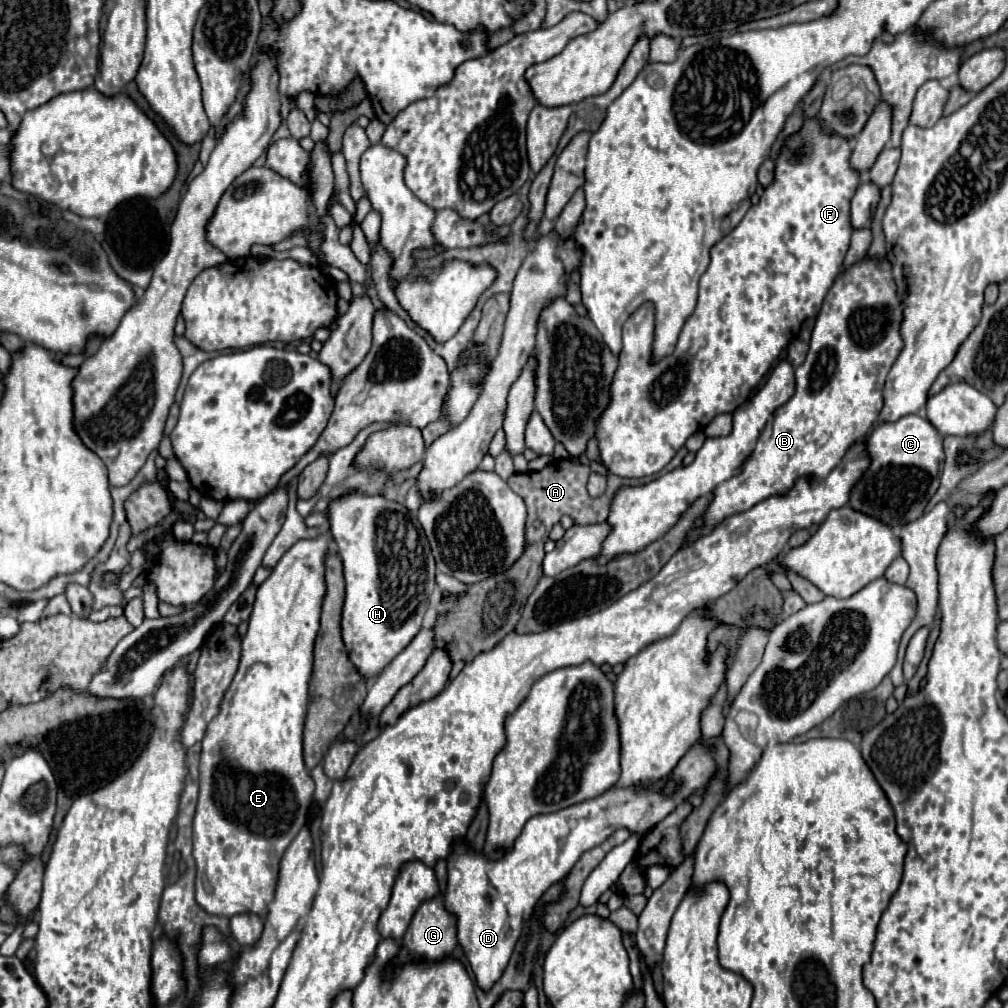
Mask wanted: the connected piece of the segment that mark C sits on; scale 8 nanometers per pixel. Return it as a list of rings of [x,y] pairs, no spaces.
[[[906,415],[894,423],[878,423],[866,443],[872,465],[858,481],[858,487],[852,489],[848,505],[894,527],[918,519],[940,485],[940,467],[944,463],[942,441],[944,437],[936,427],[920,415]]]

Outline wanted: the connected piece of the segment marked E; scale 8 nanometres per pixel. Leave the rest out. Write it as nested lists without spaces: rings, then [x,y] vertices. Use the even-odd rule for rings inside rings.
[[[318,535],[314,539],[302,539],[294,543],[276,563],[272,569],[270,577],[256,589],[256,601],[252,605],[252,613],[248,619],[248,631],[242,637],[242,655],[238,663],[238,671],[234,675],[232,685],[224,693],[224,699],[220,703],[220,713],[208,723],[206,735],[202,739],[202,755],[200,755],[200,797],[198,797],[198,807],[196,807],[196,817],[194,817],[194,859],[198,865],[198,875],[196,875],[196,901],[202,909],[214,915],[224,915],[224,917],[234,917],[242,913],[254,913],[258,917],[266,917],[268,913],[268,903],[274,899],[274,889],[278,881],[278,869],[280,869],[280,859],[286,851],[286,847],[292,843],[292,839],[298,835],[298,831],[306,823],[306,813],[312,803],[314,795],[314,781],[304,767],[302,759],[302,729],[304,729],[304,717],[306,717],[306,707],[308,707],[308,683],[312,677],[312,651],[314,651],[314,641],[320,629],[320,609],[326,593],[324,585],[324,561],[328,547],[332,543],[330,535]]]

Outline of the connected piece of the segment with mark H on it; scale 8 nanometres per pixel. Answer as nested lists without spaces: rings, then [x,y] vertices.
[[[350,493],[330,503],[328,517],[346,577],[342,639],[352,663],[370,679],[420,631],[428,599],[436,587],[434,557],[418,521],[414,523],[410,511],[398,501]]]

